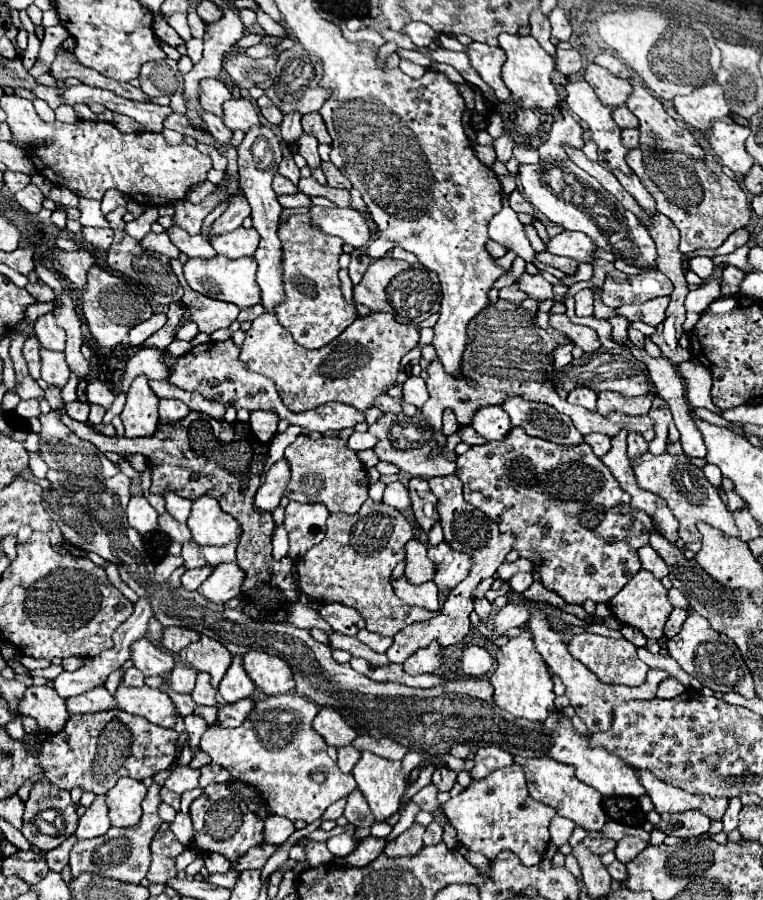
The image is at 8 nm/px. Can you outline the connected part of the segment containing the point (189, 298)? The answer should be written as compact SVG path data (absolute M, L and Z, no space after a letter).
M170 260L170 266L172 266L174 274L178 276L180 284L184 286L182 304L188 308L192 322L198 324L200 332L212 334L220 328L228 328L238 318L238 312L240 312L238 306L222 302L222 300L208 298L204 294L198 294L196 290L188 288L188 282L184 280L184 274L182 274L182 262L180 260Z

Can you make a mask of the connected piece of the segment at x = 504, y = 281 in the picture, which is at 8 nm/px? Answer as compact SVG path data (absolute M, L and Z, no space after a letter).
M519 256L513 261L512 266L494 282L493 287L500 289L512 285L516 279L525 272L526 262Z

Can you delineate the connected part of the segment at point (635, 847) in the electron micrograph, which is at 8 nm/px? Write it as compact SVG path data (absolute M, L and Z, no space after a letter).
M626 836L626 838L618 840L614 853L620 862L630 862L630 860L636 856L636 852L644 850L646 846L648 846L648 844L646 844L642 838L636 838L636 836Z

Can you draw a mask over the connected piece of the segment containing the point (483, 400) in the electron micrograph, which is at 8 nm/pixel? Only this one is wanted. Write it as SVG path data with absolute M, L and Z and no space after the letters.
M498 300L496 304L488 304L484 312L480 312L468 328L468 344L464 352L464 364L462 364L462 376L450 376L444 372L440 360L434 360L428 366L428 392L430 398L428 402L420 408L422 416L426 422L436 430L442 432L442 412L444 408L450 408L456 412L460 426L470 424L468 420L472 414L486 406L486 404L502 404L506 396L518 394L524 400L532 402L544 402L554 406L558 412L564 412L570 416L572 424L586 436L592 432L602 432L606 436L616 436L620 430L626 432L636 432L642 434L646 442L654 440L654 428L652 420L648 416L622 416L622 414L612 414L612 416L600 416L598 412L588 412L580 406L572 406L566 400L562 400L550 380L550 372L554 368L552 360L552 350L558 344L570 342L566 336L560 332L548 328L542 330L536 324L534 314L524 310L518 304Z

